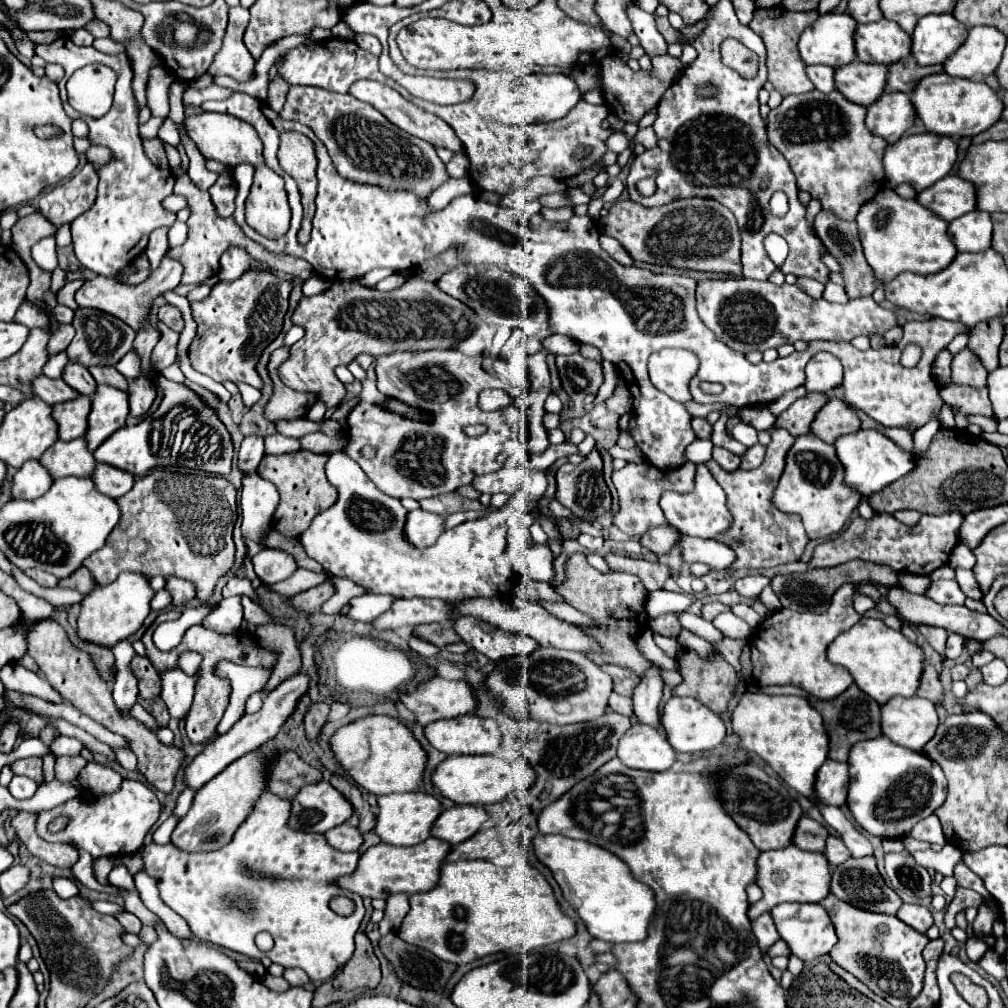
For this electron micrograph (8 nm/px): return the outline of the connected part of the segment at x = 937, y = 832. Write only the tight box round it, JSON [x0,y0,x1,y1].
[909,815,947,845]

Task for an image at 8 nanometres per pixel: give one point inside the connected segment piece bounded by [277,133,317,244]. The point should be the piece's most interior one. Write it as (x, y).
(297, 158)

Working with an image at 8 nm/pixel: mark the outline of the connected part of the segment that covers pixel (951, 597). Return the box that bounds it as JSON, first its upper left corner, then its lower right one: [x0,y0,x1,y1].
[925,579,965,605]

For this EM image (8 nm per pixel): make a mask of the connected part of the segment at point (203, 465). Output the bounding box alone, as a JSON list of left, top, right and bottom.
[95,373,233,477]

